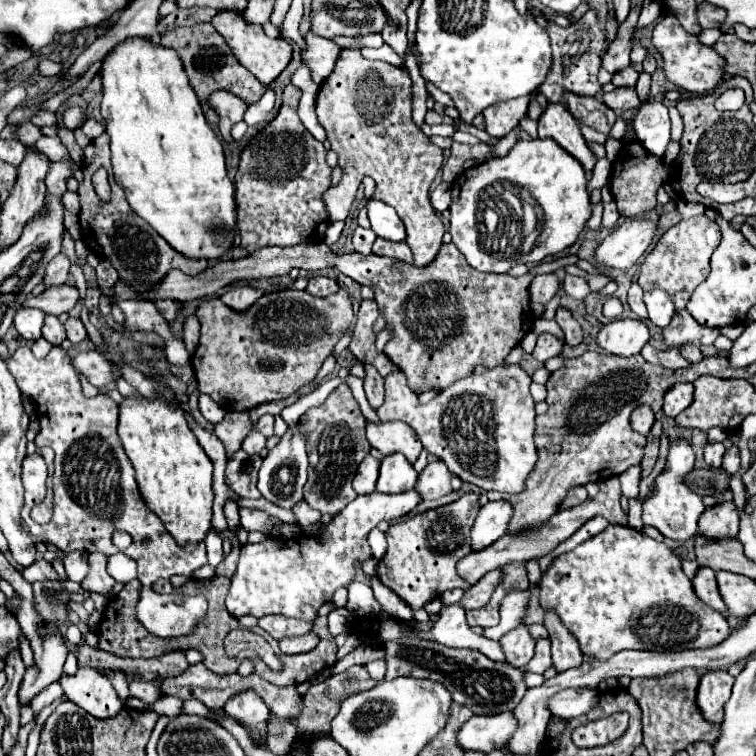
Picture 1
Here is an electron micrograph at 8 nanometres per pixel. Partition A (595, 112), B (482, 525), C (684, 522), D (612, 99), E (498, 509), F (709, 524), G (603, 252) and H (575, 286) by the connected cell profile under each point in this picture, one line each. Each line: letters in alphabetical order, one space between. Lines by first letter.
A
B E
C
D
F
G
H

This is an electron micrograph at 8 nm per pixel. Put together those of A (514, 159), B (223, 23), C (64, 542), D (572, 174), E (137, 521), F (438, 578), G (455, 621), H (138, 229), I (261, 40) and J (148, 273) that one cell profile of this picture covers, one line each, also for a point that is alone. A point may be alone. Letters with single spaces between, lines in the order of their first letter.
A D
B I
C E
F
G
H J

